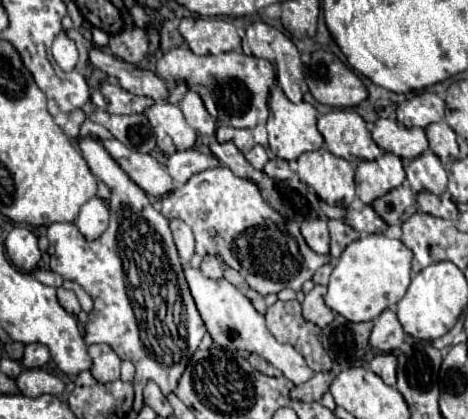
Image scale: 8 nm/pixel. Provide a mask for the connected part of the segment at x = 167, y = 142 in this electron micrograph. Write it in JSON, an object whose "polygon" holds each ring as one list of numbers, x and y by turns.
{"polygon":[[158,101,146,111,146,117,156,133,162,153,172,155,176,151,186,151,192,149,192,145,196,143,196,131,184,121,178,105]]}

